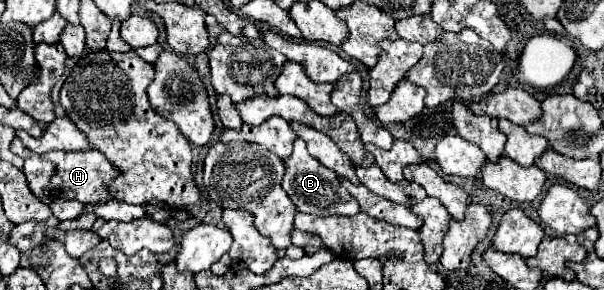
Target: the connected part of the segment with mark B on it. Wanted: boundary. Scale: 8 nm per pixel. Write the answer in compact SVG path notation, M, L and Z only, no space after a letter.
M302 139L294 141L294 153L284 163L286 163L286 175L282 179L282 189L292 199L292 203L296 203L296 209L300 213L326 217L326 215L356 215L362 211L358 201L340 185L338 175L326 169L318 159L314 159L306 151L306 143L302 143Z

